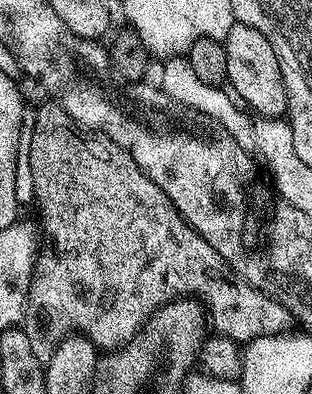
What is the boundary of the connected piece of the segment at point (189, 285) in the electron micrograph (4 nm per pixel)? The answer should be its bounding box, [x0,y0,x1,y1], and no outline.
[22,102,290,362]

